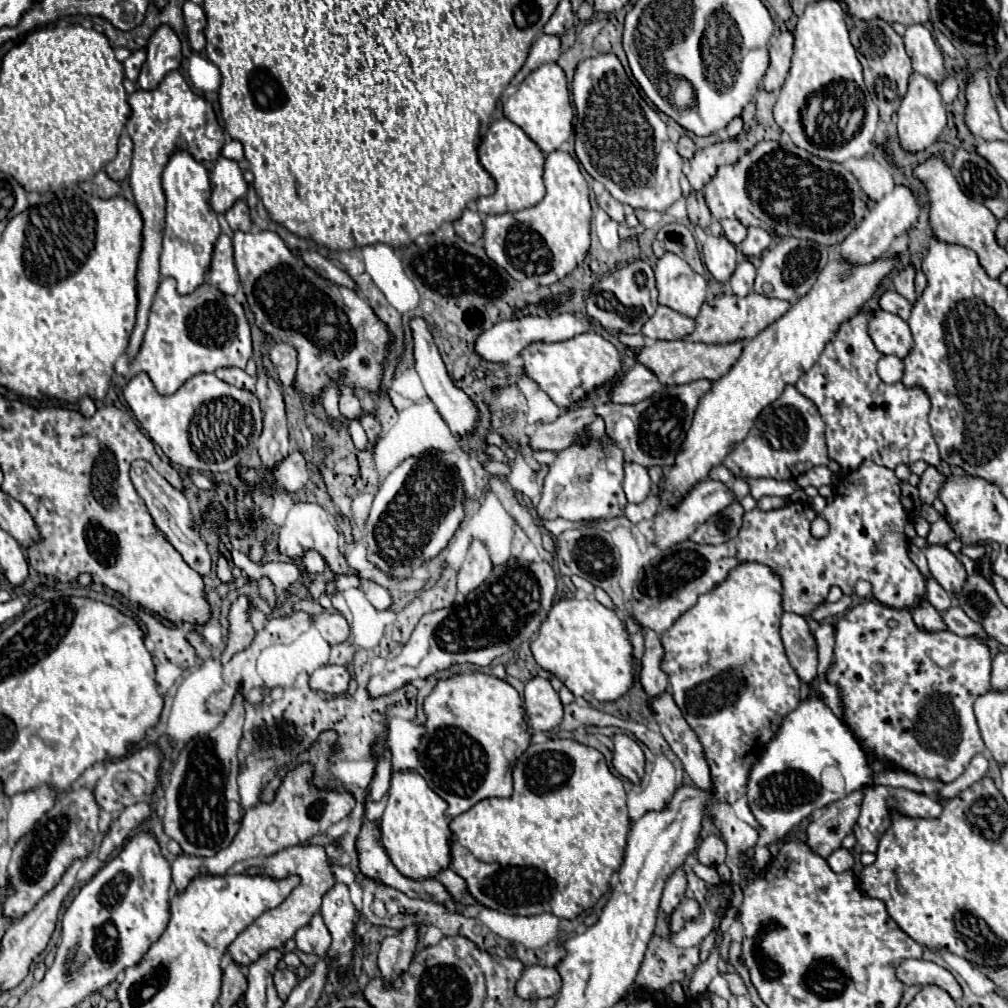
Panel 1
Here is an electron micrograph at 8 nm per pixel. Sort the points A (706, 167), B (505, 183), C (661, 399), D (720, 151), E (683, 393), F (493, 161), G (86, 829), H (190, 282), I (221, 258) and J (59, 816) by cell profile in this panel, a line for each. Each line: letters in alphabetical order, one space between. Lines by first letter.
A D
B F
C E
G J
H
I

